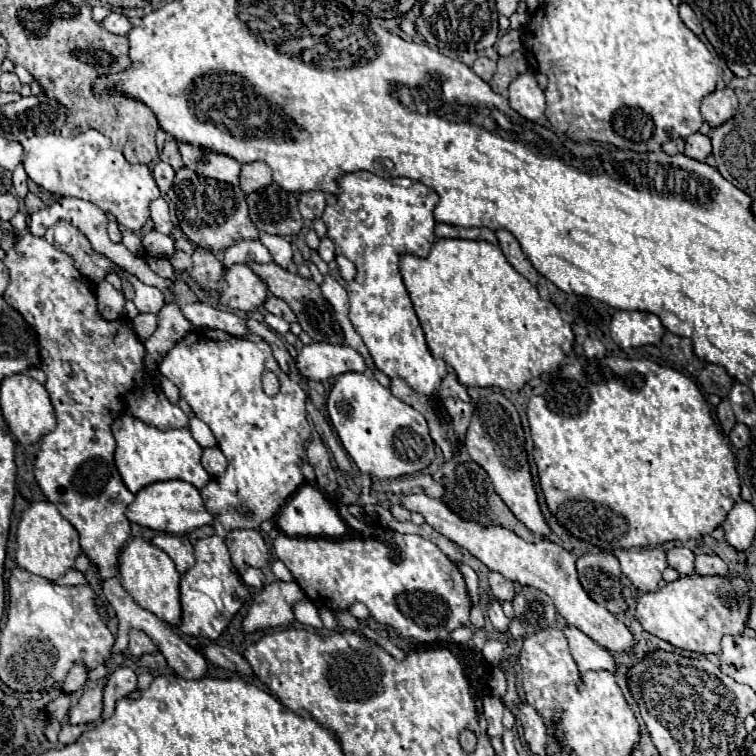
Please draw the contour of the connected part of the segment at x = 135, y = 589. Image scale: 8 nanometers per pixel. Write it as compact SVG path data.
M132 539L124 551L120 561L120 577L122 587L132 595L132 599L146 611L154 613L158 619L178 625L180 623L180 573L174 567L174 561L156 545L144 541L144 539Z

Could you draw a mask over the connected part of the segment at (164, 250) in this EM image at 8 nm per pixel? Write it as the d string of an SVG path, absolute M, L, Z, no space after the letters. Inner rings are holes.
M156 229L148 231L142 239L146 253L152 257L172 257L174 255L174 239L170 235L162 235Z

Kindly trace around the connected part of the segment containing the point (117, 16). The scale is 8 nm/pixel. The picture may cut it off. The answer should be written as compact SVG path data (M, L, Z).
M110 13L102 23L100 23L106 31L114 33L114 35L128 35L128 29L132 27L128 17L122 13Z

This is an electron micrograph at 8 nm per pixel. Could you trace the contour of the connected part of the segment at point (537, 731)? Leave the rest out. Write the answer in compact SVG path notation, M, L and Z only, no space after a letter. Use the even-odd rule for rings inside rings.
M528 703L520 705L520 723L524 727L524 741L528 743L532 753L544 755L544 747L548 743L546 725L542 717L536 713L536 709L532 709Z

